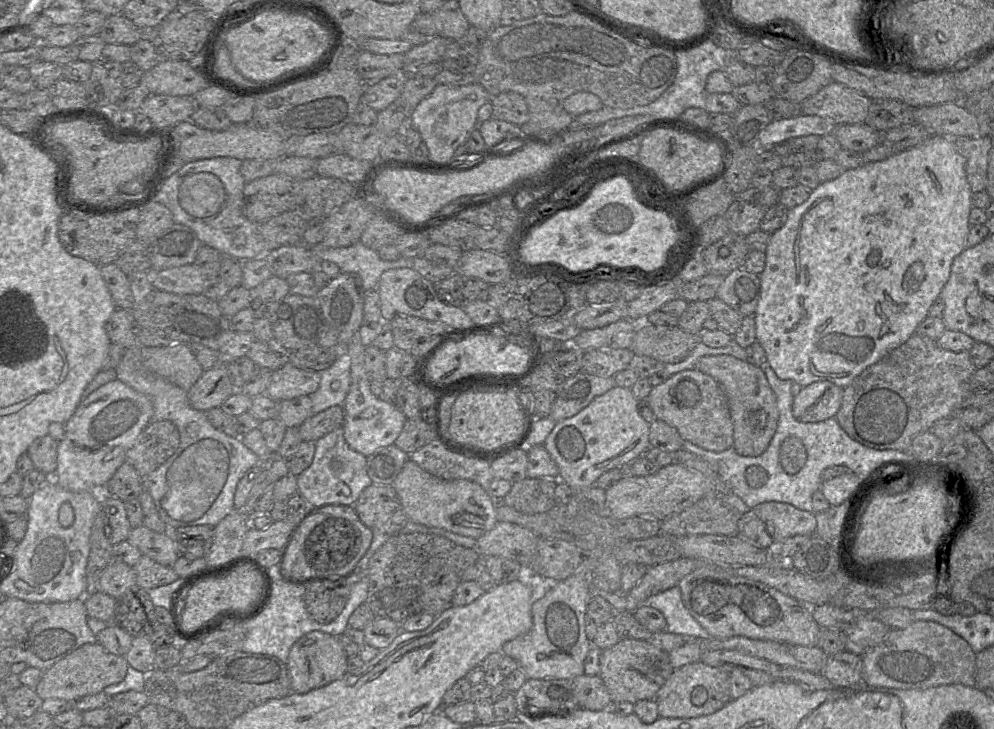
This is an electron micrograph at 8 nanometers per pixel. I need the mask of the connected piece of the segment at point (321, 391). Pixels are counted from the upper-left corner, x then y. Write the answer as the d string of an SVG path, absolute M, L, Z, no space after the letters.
M341 350L335 362L320 373L319 387L310 395L311 415L335 405L343 405L350 385L351 359L347 352Z

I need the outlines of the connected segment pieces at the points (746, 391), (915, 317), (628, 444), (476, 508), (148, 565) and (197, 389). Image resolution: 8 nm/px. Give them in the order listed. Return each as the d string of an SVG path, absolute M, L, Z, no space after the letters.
M731 355L703 356L696 369L714 378L722 387L728 401L733 423L733 446L745 457L761 455L769 446L778 426L777 399L762 368Z
M931 136L923 143L909 148L907 150L895 153L890 157L876 162L863 163L857 168L844 170L837 178L820 184L811 190L808 199L800 205L788 209L786 221L778 230L770 234L769 242L765 249L765 266L760 277L760 299L758 301L756 311L754 313L756 341L760 343L766 353L767 364L771 366L776 375L782 380L792 380L801 387L808 386L814 382L828 381L836 386L845 388L866 368L879 362L886 357L894 349L906 342L915 332L920 323L928 317L928 310L932 303L940 296L940 293L949 279L951 266L954 259L966 248L966 238L969 230L969 212L972 208L971 204L972 191L966 178L965 158L958 152L952 138L944 136Z
M615 385L609 391L596 397L576 415L557 422L543 446L559 469L558 480L569 485L576 495L578 491L594 486L595 481L606 471L627 468L634 460L641 457L650 447L649 433L650 423L640 415L638 400L634 397L631 388Z
M410 459L405 463L392 484L397 492L401 509L409 521L427 527L478 539L498 522L493 498L477 483L470 480L443 480L423 470Z
M141 556L133 568L136 585L146 590L169 585L179 578L173 567L161 565L147 556Z
M219 363L217 366L203 371L195 384L187 391L188 400L193 408L207 412L221 405L236 392L227 364Z

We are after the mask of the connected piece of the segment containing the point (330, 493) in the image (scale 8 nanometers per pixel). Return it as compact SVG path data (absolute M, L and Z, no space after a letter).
M338 428L315 442L315 453L311 465L296 477L298 494L310 505L348 503L354 505L362 491L371 483L367 473L367 457L347 444L343 429Z

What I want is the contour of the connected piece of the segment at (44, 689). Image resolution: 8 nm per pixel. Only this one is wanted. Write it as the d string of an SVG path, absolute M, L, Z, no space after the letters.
M96 642L83 645L44 671L29 666L19 678L21 685L34 688L43 702L47 699L76 701L84 696L102 693L106 687L122 682L128 668L125 656L112 654Z

